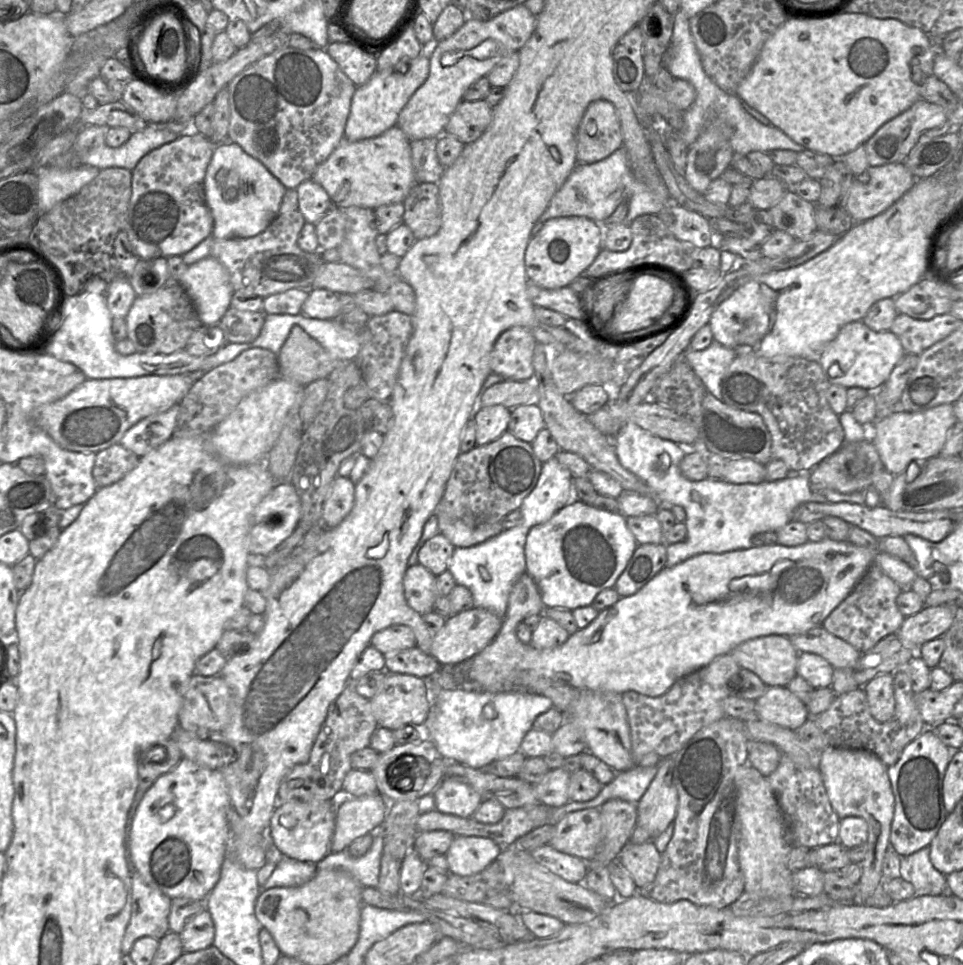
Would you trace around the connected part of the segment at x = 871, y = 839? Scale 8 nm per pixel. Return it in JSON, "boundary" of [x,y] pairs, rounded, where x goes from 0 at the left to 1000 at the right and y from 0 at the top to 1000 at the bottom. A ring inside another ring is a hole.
{"boundary":[[[860,773],[850,780],[850,798],[862,833],[872,849],[882,846],[896,848],[901,855],[900,884],[893,894],[895,908],[888,920],[888,935],[895,935],[904,928],[917,913],[916,895],[924,878],[925,854],[928,846],[928,824],[920,794],[908,780],[897,776],[883,776]]]}

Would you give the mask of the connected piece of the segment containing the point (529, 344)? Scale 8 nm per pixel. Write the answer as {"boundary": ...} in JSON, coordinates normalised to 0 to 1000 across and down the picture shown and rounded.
{"boundary":[[[535,338],[516,350],[509,366],[511,387],[526,394],[543,395],[555,389],[553,367],[557,352],[550,342]]]}

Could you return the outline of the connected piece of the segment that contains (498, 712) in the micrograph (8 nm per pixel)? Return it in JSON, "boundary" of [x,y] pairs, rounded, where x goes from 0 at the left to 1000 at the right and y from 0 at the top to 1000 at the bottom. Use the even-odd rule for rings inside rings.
{"boundary":[[[483,713],[456,714],[439,756],[463,789],[498,797],[539,778],[556,745],[572,733],[571,723],[546,716],[510,718]]]}

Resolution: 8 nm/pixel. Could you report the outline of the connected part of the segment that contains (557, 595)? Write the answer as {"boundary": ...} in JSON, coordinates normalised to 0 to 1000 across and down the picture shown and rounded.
{"boundary":[[[594,517],[568,541],[550,548],[544,571],[546,594],[560,609],[565,629],[595,633],[615,627],[621,615],[638,609],[663,565],[651,545],[651,536],[644,531],[631,531],[603,518]]]}

